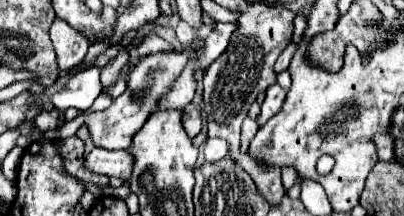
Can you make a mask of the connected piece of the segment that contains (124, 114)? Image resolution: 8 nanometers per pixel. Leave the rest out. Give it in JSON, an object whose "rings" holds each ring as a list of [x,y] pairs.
{"rings":[[[159,52],[143,58],[137,64],[137,68],[131,72],[127,90],[119,98],[115,98],[107,110],[85,114],[85,124],[89,128],[93,144],[105,150],[125,150],[133,142],[133,134],[137,134],[137,130],[141,130],[141,126],[145,124],[145,118],[149,118],[151,108],[177,80],[185,64],[187,64],[187,58],[175,52]]]}

